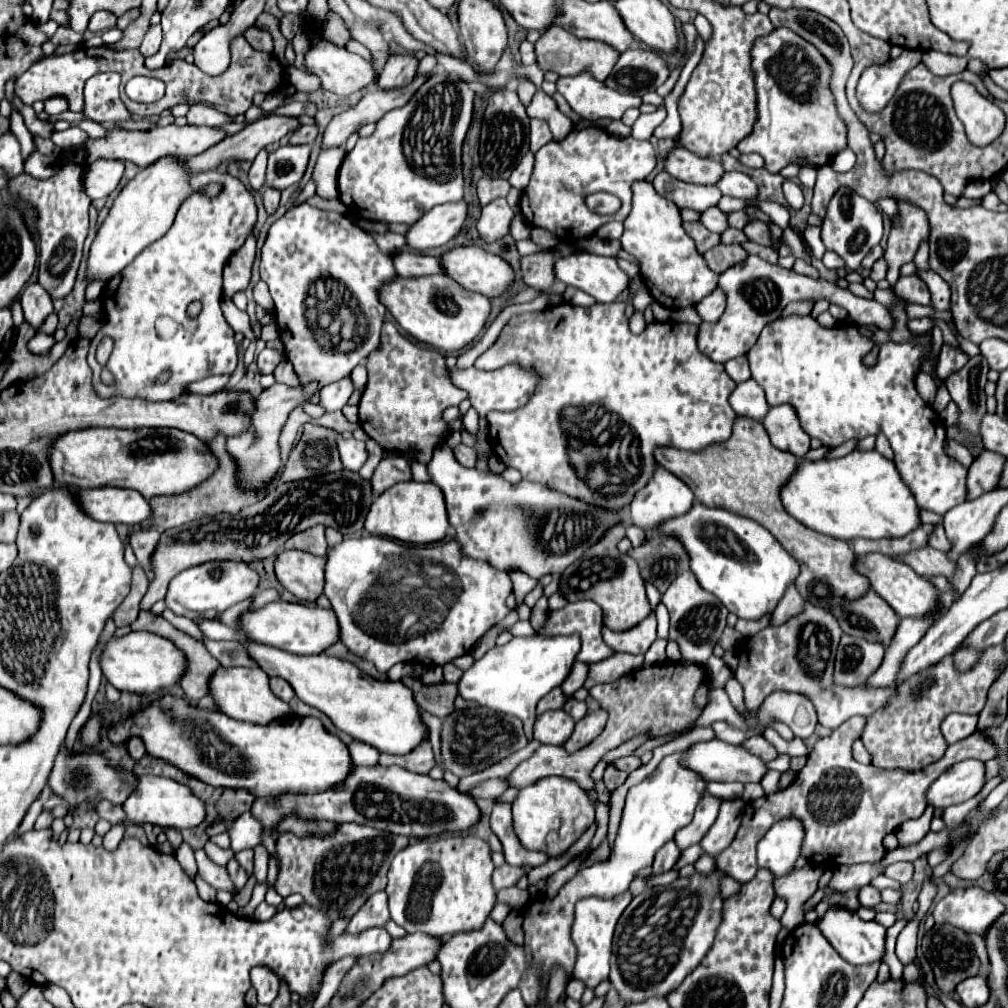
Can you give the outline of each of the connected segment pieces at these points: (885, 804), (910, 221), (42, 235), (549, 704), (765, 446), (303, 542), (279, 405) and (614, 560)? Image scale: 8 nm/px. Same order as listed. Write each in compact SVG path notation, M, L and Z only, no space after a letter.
M853 716L843 726L839 726L831 736L821 738L809 758L807 764L797 772L797 780L779 794L761 796L747 804L743 822L737 830L731 846L715 858L719 870L723 874L733 876L739 882L747 882L755 876L755 854L757 842L765 836L769 826L773 826L779 818L797 816L805 824L805 842L803 856L809 862L833 868L839 864L859 864L859 862L877 862L885 848L883 836L897 830L899 824L911 818L919 818L925 808L925 790L929 784L955 762L975 758L975 760L991 760L995 756L995 746L985 740L981 734L973 734L965 740L951 744L945 756L923 770L879 770L875 766L865 766L855 762L853 746L843 746L843 740L859 740L863 734L867 718Z
M897 200L897 214L891 218L891 232L883 256L887 262L887 280L891 286L899 278L899 266L913 260L921 242L929 240L929 234L931 228L927 214L923 214L923 210L911 202Z
M69 156L61 158L57 174L51 178L39 180L31 174L19 174L9 180L7 192L19 202L25 202L37 214L35 228L39 232L39 284L51 294L51 298L63 298L71 292L77 268L81 262L83 242L89 230L89 206L91 198L83 190L83 170L85 166L77 164Z
M559 688L559 690L551 690L551 694L547 694L547 698L543 698L543 700L539 702L539 706L537 706L537 712L541 714L541 712L545 712L545 710L563 708L567 700L569 700L569 698L563 694L563 690L561 690L561 688Z
M737 418L733 424L733 434L723 444L713 444L703 452L683 452L675 448L659 448L655 450L655 460L659 466L673 472L681 478L695 494L697 502L707 508L721 508L745 518L755 520L763 528L767 528L775 540L801 564L801 576L795 580L797 592L811 604L821 606L823 610L831 610L831 606L839 602L857 600L869 592L871 584L867 578L859 574L853 566L857 562L857 554L849 546L849 542L827 538L819 532L809 530L787 510L781 502L781 490L791 478L791 472L797 470L797 458L793 454L781 452L769 442L769 436L761 422L749 418Z
M313 526L313 528L307 528L299 534L293 534L291 540L285 542L285 548L305 550L305 552L311 552L315 556L325 556L327 554L325 526Z
M273 384L271 388L267 388L261 396L257 396L255 400L255 412L253 412L253 434L255 436L237 436L237 438L227 438L227 450L229 454L237 460L239 464L239 478L241 484L247 488L259 488L263 486L263 482L271 480L277 470L279 470L279 434L281 428L289 416L289 412L307 402L305 394L311 394L311 390L315 390L315 386L287 386L287 384Z
M617 524L605 532L605 536L591 546L579 560L575 560L563 574L561 574L561 592L567 596L569 602L577 602L579 598L591 598L603 608L605 626L623 632L631 630L651 614L651 604L647 602L645 584L639 574L637 562L629 554L621 554L617 550L617 542L625 536L625 526Z

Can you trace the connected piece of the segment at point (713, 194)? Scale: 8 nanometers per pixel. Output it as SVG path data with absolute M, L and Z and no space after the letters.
M659 172L653 178L655 190L675 202L679 208L691 208L691 210L707 210L711 206L717 206L721 200L721 192L715 186L701 186L701 184L687 184L683 180L677 180L669 176L667 172Z

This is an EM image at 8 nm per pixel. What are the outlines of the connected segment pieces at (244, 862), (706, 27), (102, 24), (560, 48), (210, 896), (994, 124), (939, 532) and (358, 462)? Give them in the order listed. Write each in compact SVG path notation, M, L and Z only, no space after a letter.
M245 849L235 853L235 859L241 864L241 868L251 876L253 874L253 857L254 852L252 849Z
M699 14L699 16L695 18L695 22L693 22L693 24L695 24L697 32L701 34L703 42L707 42L707 40L709 40L709 36L711 36L711 24L709 24L709 20L707 20L705 16L701 16L701 14Z
M109 11L96 12L89 21L88 29L92 32L109 29L116 25L117 17Z
M549 26L541 34L541 38L535 42L535 56L537 56L537 64L543 70L557 72L559 76L569 76L569 74L579 74L581 70L589 70L589 74L593 74L595 80L603 82L611 74L611 70L619 58L619 52L597 40L575 38L575 34L563 30L561 26Z
M199 876L195 878L195 884L197 884L197 890L199 890L199 896L201 896L205 902L215 902L215 894L217 894L215 888L211 888L209 884L205 884Z
M955 82L951 96L971 144L987 146L995 138L999 138L999 134L1003 134L1003 110L999 110L999 106L995 106L991 100L983 98L971 84Z
M937 524L937 530L929 538L929 542L931 542L931 548L935 548L935 550L939 550L943 554L947 554L947 550L951 550L951 542L947 542L947 536L943 532L943 524Z
M339 436L339 454L341 454L341 462L347 470L351 472L359 472L359 468L367 462L369 454L365 448L365 442L359 440L345 440Z

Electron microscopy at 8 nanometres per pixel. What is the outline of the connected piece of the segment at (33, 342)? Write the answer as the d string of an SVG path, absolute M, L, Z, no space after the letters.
M36 332L36 334L28 342L27 347L32 354L48 354L53 344L55 344L53 335Z

